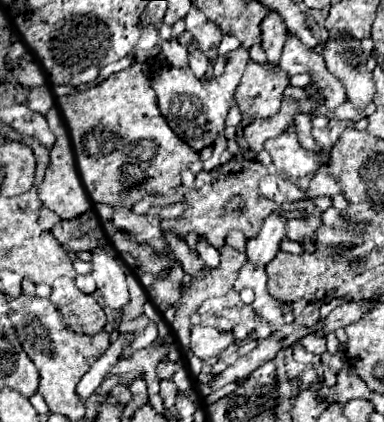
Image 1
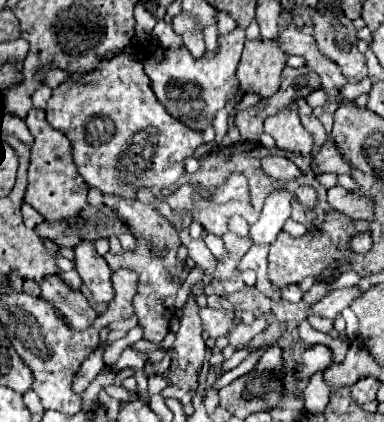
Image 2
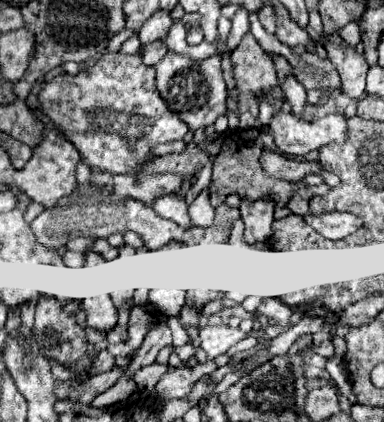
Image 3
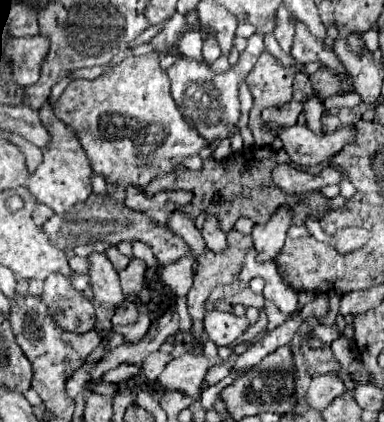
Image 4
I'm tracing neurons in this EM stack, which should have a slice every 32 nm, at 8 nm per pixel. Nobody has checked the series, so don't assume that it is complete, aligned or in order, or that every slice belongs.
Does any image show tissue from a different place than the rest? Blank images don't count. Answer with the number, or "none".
none

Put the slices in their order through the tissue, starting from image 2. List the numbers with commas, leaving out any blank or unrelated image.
2, 1, 4, 3

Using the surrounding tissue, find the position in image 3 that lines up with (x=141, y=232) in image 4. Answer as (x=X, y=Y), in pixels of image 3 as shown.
(x=131, y=221)

